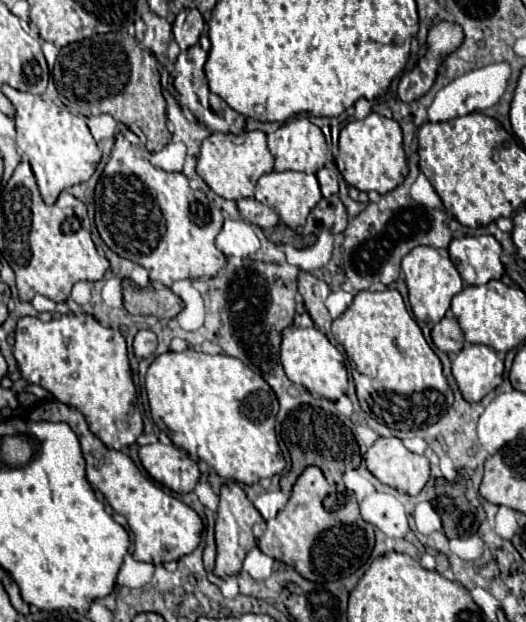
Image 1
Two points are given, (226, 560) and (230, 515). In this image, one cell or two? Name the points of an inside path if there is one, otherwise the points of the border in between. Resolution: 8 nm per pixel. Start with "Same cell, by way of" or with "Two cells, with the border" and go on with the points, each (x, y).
Same cell, by way of (235, 538)

